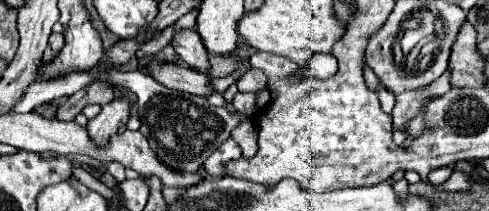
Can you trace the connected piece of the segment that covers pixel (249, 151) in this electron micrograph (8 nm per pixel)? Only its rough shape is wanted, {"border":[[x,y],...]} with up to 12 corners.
{"border":[[243,120],[231,132],[243,158],[257,154],[257,128]]}

